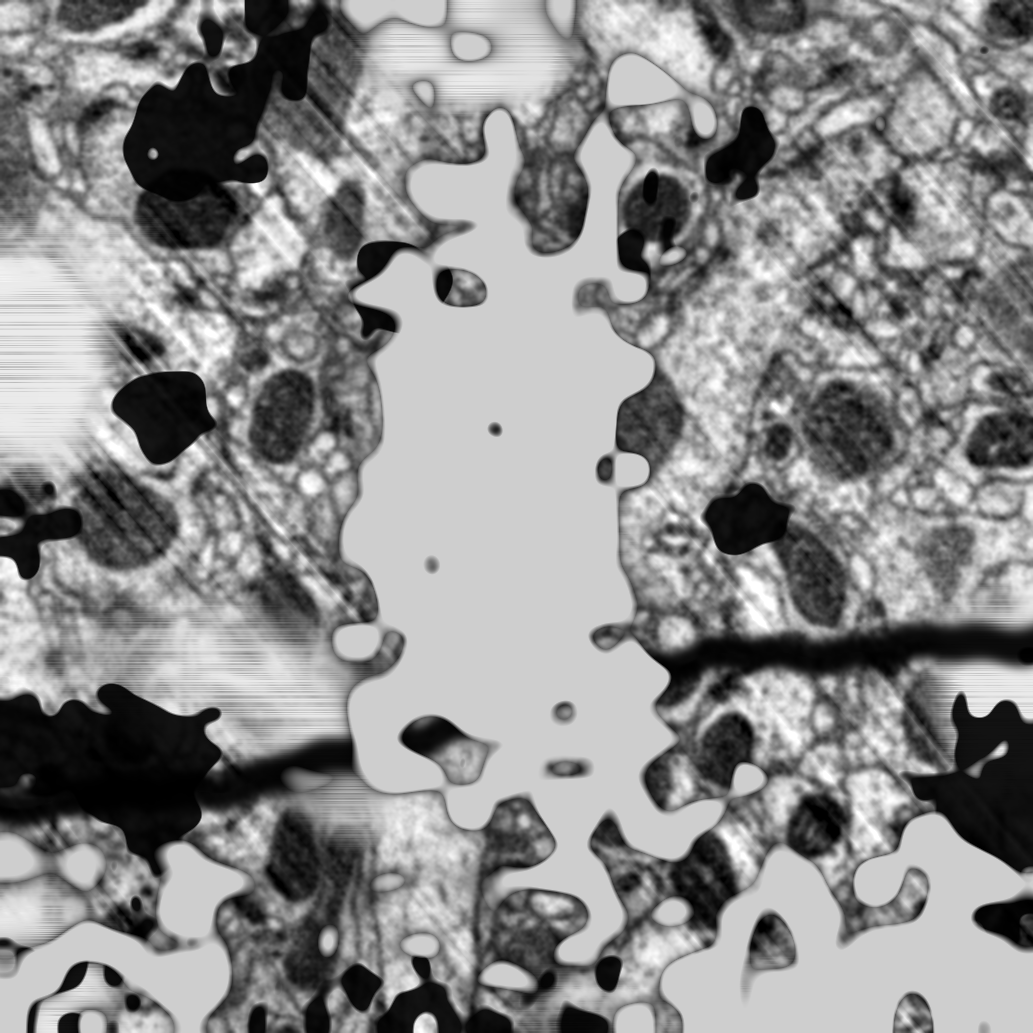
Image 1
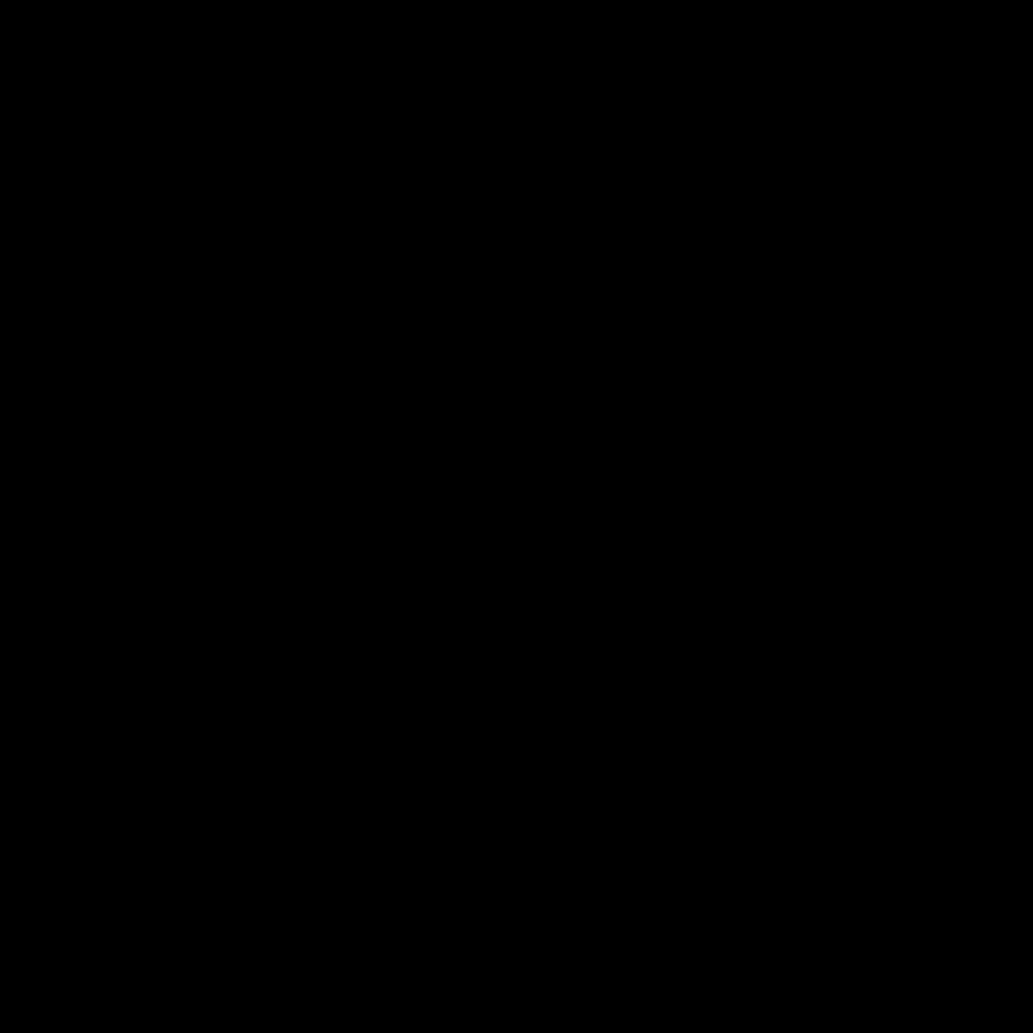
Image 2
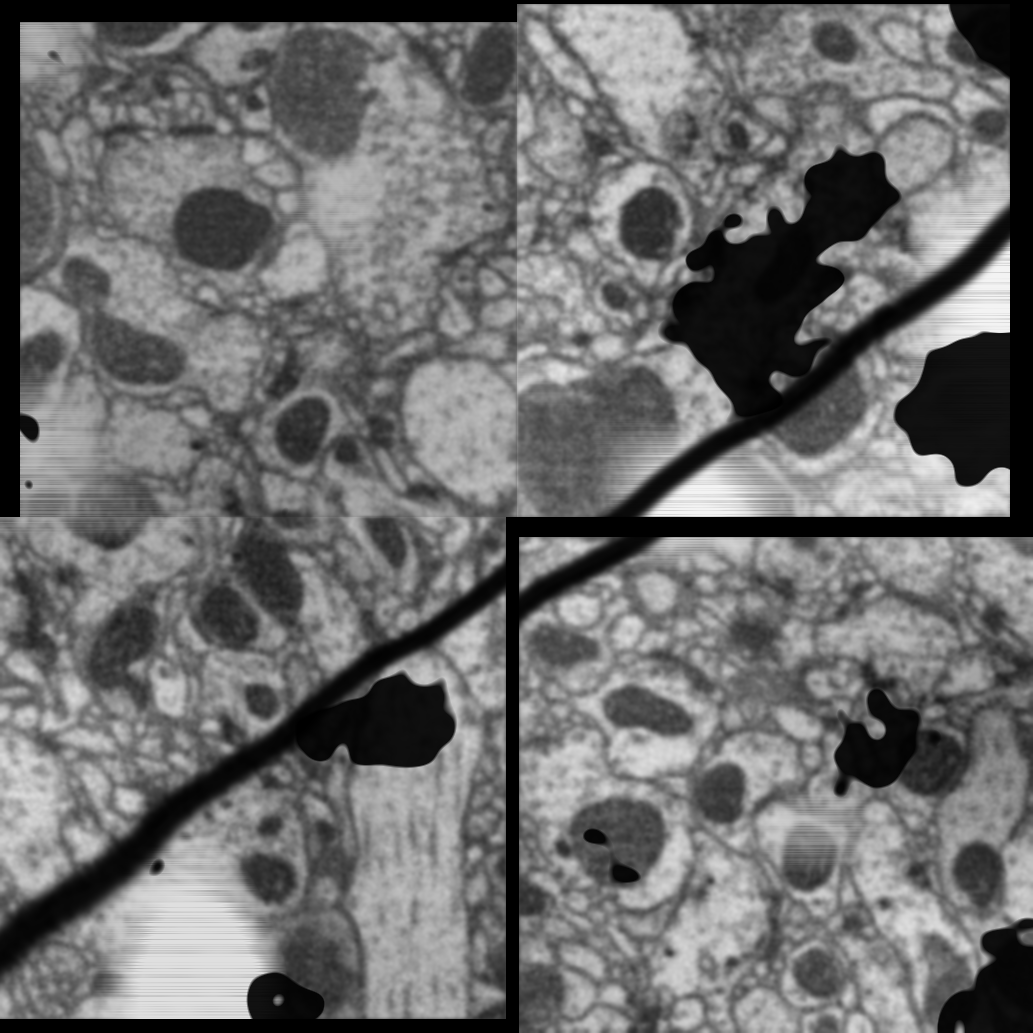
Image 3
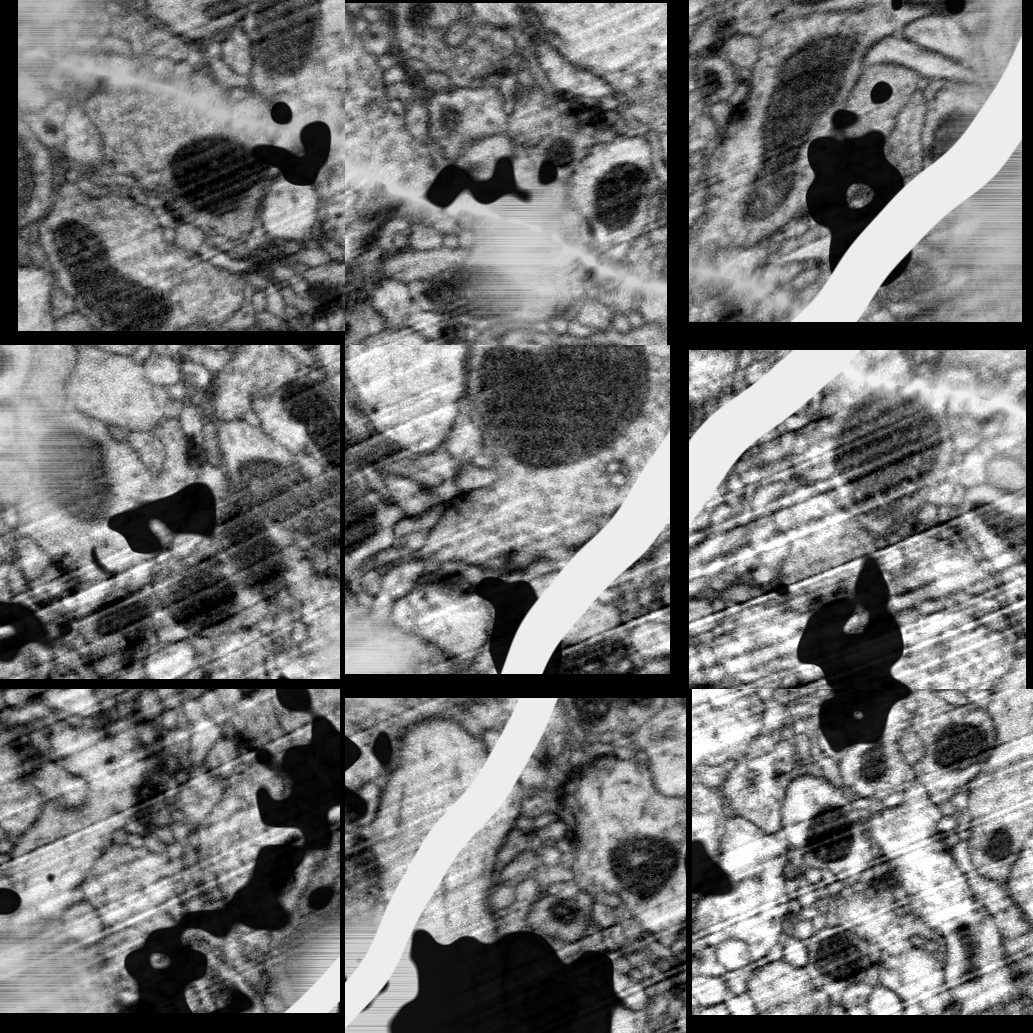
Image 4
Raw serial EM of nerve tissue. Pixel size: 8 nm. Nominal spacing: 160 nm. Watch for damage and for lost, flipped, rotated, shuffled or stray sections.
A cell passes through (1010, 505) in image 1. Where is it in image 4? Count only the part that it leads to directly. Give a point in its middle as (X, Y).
(1008, 474)

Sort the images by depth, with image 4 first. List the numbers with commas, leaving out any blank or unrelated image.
4, 3, 1

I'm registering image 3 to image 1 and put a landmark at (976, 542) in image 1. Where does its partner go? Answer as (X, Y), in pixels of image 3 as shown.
(935, 490)

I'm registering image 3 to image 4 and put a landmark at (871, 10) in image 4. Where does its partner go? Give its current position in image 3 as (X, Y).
(899, 70)

